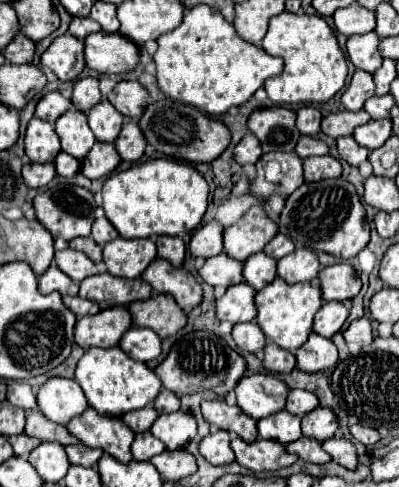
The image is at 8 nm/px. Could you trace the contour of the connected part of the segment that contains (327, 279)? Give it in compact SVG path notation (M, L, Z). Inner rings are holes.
M337 263L319 271L325 301L349 301L361 291L361 279L349 263Z

